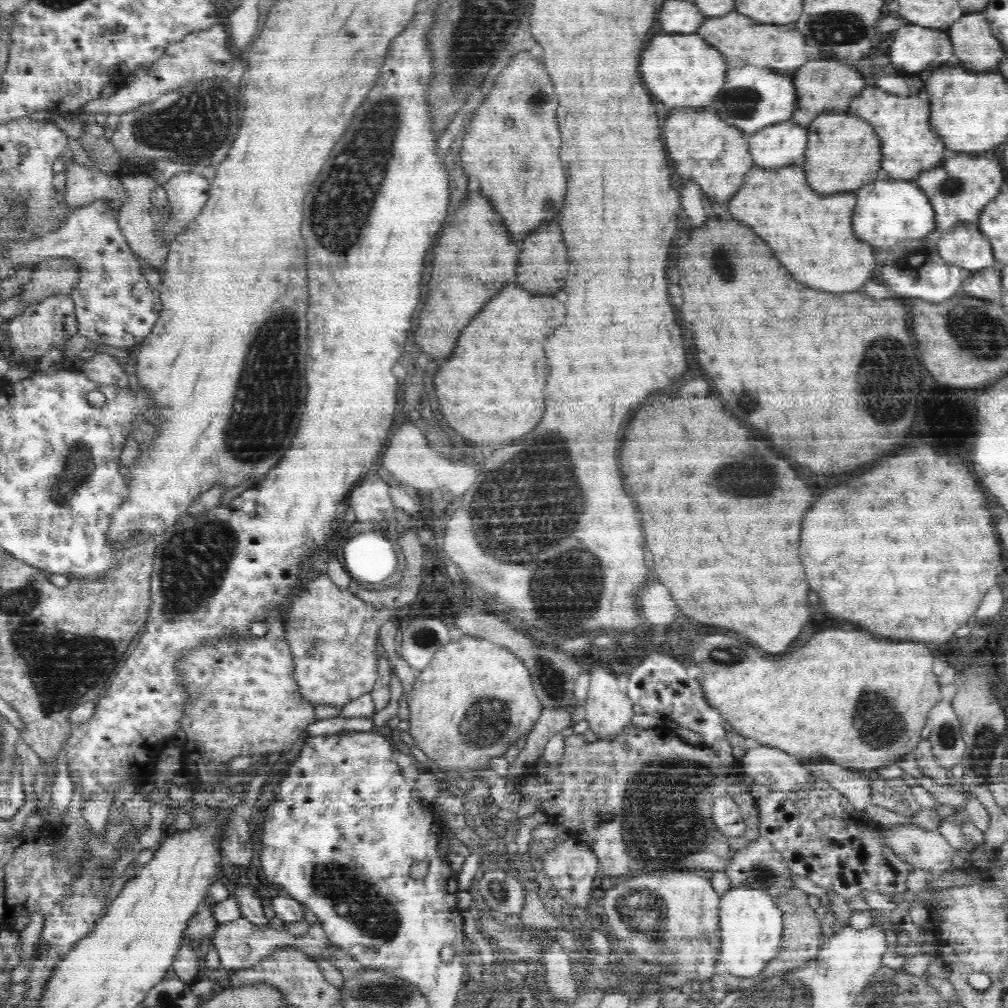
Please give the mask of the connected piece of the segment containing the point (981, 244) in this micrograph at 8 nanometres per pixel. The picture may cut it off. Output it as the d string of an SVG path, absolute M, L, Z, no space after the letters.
M956 225L956 228L940 233L939 255L944 262L969 271L1003 267L1003 264L995 259L990 239L980 232L979 225Z

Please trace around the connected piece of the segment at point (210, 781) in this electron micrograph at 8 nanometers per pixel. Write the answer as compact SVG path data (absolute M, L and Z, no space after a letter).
M276 618L272 626L267 626L268 634L260 640L216 642L207 640L200 646L189 650L176 661L180 671L180 681L187 690L187 701L179 720L180 730L186 738L181 743L183 763L181 776L187 778L191 790L210 788L228 778L228 762L236 756L252 756L261 751L282 751L294 746L305 732L305 728L315 721L314 705L304 700L292 679L294 661L291 645L285 642L284 622Z

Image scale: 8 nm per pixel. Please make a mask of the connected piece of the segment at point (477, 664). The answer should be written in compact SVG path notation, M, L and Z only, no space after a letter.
M464 636L456 642L441 646L432 657L430 665L419 672L414 686L407 694L410 728L418 754L426 752L444 772L466 774L490 764L486 758L502 756L506 748L516 742L524 732L532 730L543 709L530 684L528 668L510 650L490 644L480 638Z

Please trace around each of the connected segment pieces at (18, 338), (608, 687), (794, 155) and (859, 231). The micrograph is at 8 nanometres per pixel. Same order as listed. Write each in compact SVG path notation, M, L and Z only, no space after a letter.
M61 293L49 295L40 304L28 304L24 314L6 321L5 332L11 348L11 355L14 358L15 367L23 366L28 361L40 360L46 350L52 346L62 350L68 338L72 338L78 332L78 320L75 316L75 303L70 294Z
M594 666L590 672L590 684L586 699L581 703L585 709L585 720L588 722L589 730L598 734L600 740L616 740L619 734L627 728L632 722L634 705L627 691L623 691L618 687L618 676L615 676L611 670L606 668L598 668Z
M782 122L752 133L750 154L762 169L780 169L798 162L808 144L808 130L794 122Z
M874 180L866 186L862 186L858 192L858 204L852 218L854 234L870 242L874 248L890 248L896 242L906 238L926 238L936 229L936 221L933 216L932 204L928 196L912 182L900 182L900 180Z

